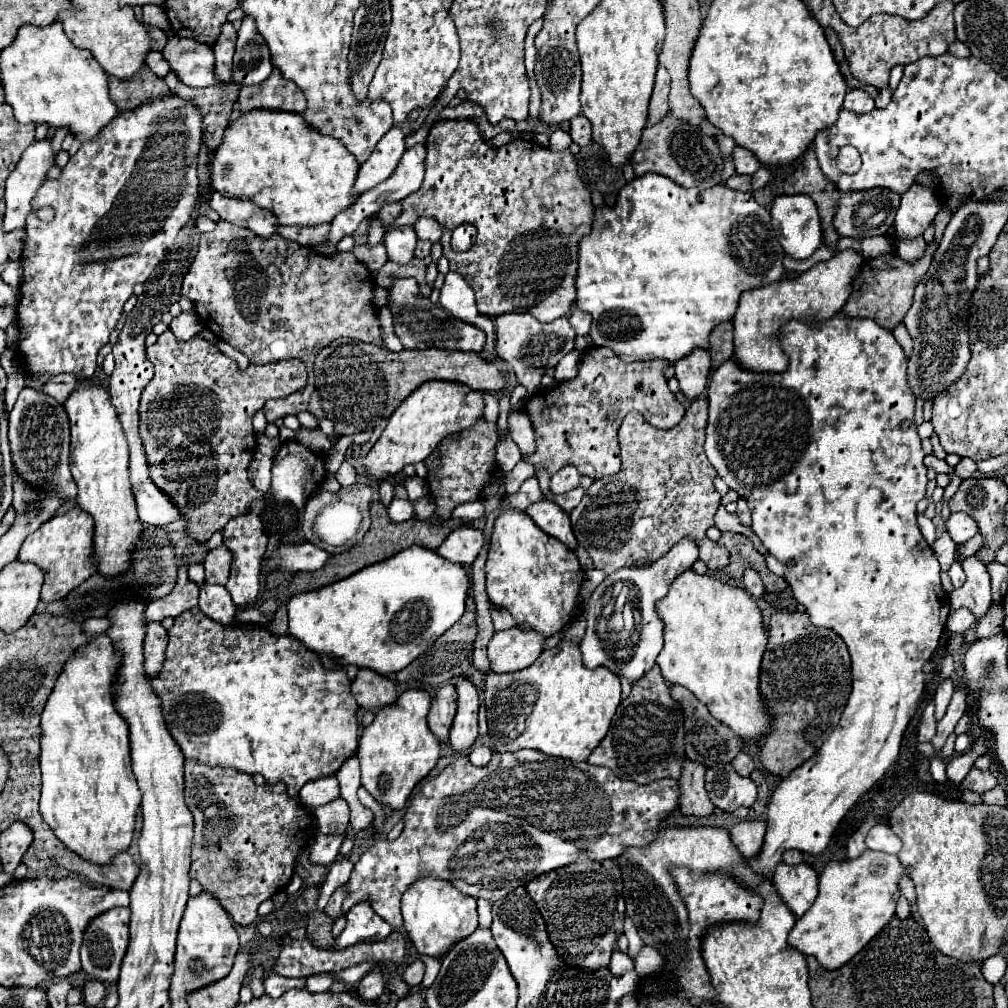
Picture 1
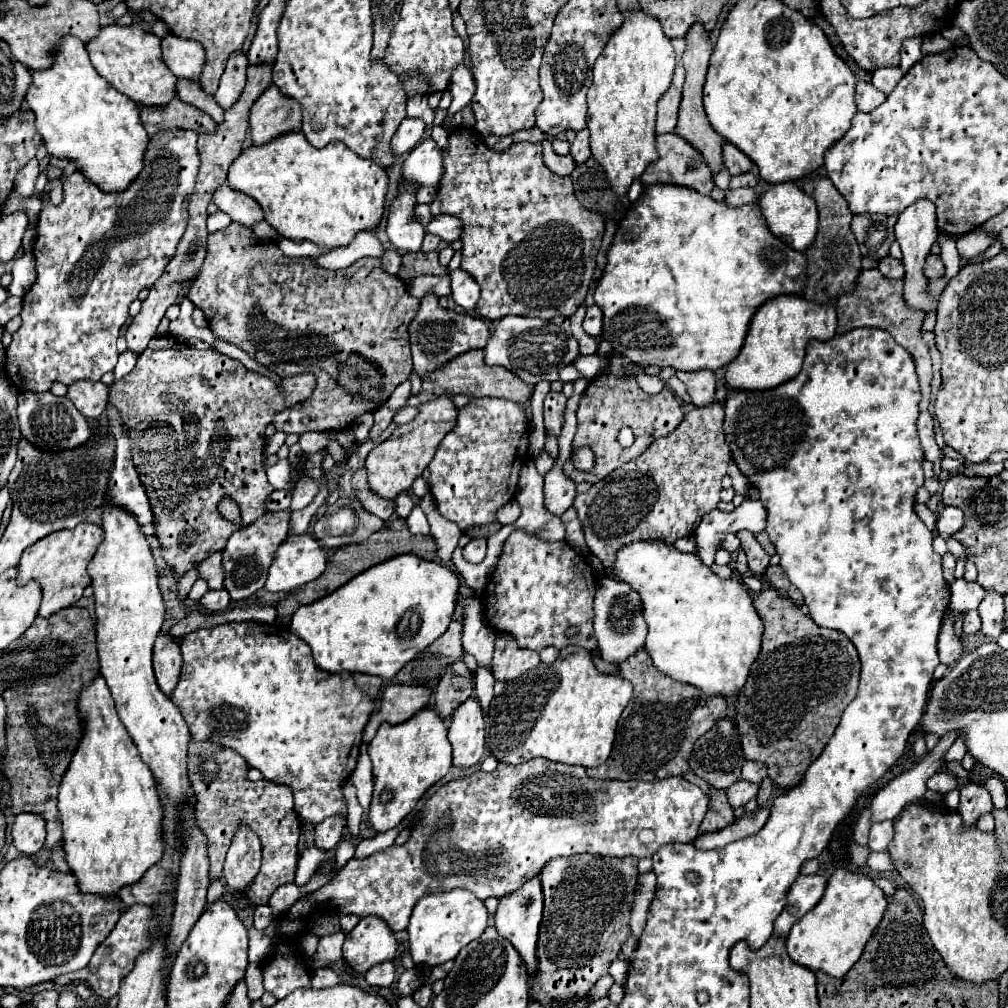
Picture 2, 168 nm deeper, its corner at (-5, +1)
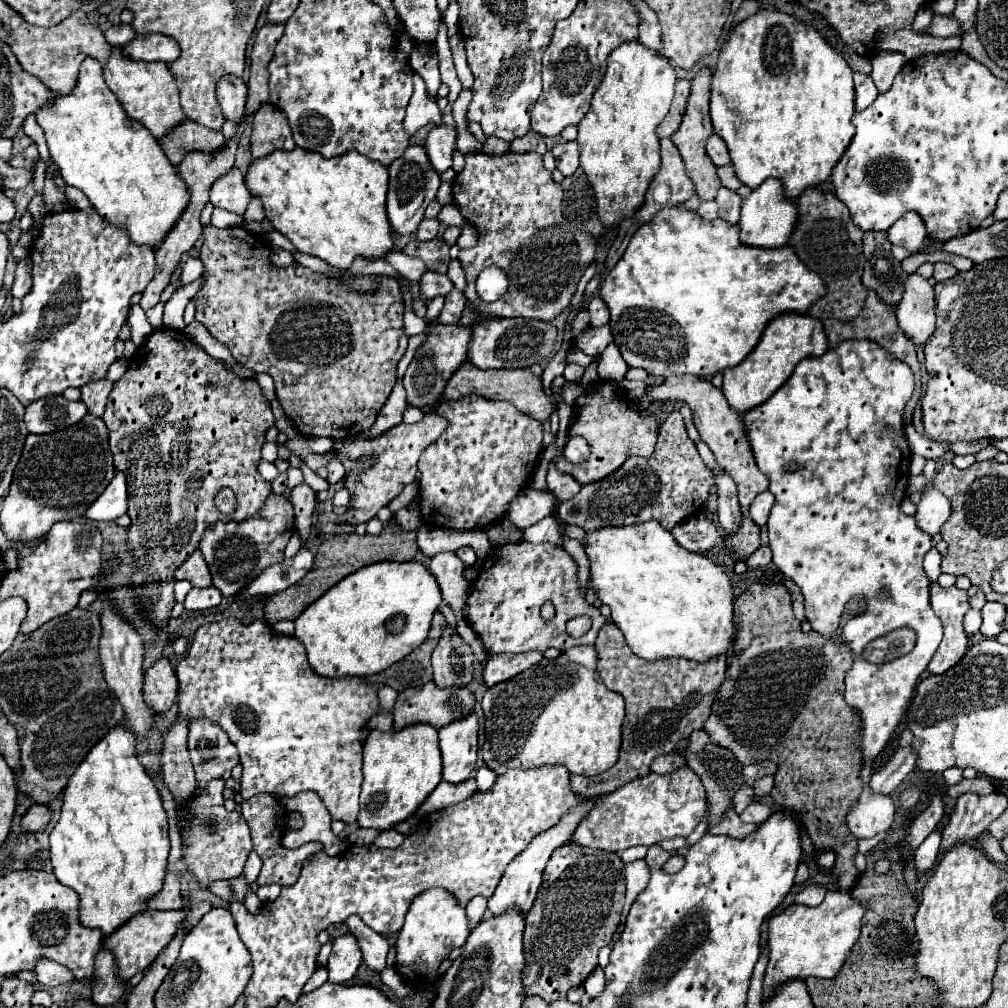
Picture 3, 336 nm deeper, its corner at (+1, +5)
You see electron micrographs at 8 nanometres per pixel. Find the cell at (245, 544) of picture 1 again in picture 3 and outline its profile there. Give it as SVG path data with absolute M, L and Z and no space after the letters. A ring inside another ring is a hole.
M270 495L256 517L246 521L218 521L210 525L200 541L200 551L210 567L214 587L224 597L234 597L252 583L266 567L284 559L284 547L294 529L294 507L284 495Z

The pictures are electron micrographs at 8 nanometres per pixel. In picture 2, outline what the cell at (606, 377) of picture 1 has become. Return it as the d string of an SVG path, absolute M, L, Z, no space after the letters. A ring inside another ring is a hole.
M610 359L610 363L612 363L612 369L608 373L598 375L596 379L592 379L588 383L588 387L580 399L580 405L578 405L578 413L576 413L578 429L574 435L574 449L588 445L596 453L596 467L590 473L580 473L574 469L572 461L564 463L564 475L570 477L574 483L582 483L582 481L596 483L596 481L604 479L620 465L642 455L654 439L660 439L660 437L666 437L668 433L672 433L684 419L684 411L672 391L662 389L658 395L646 395L638 387L634 375L626 367L622 367L620 359ZM620 369L628 375L628 379L618 377ZM622 427L630 427L634 431L636 439L634 439L632 447L620 447L618 433Z

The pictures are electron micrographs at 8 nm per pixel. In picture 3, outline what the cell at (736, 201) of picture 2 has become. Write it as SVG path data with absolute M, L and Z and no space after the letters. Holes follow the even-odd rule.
M710 199L710 201L704 201L700 207L698 207L698 215L702 217L702 219L716 219L718 217L718 203L714 201L714 199Z

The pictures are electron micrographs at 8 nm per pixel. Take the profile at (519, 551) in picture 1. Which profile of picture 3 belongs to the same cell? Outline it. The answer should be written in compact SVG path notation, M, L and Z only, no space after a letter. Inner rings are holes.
M528 541L494 547L490 551L490 557L482 563L480 575L472 583L466 601L466 619L482 639L488 655L546 651L548 647L566 651L574 645L594 645L600 627L606 623L600 609L584 599L578 583L578 563L568 551L550 543L532 545ZM544 601L552 601L556 607L556 617L552 621L540 617ZM578 615L588 615L592 627L586 635L574 639L566 633L566 621Z

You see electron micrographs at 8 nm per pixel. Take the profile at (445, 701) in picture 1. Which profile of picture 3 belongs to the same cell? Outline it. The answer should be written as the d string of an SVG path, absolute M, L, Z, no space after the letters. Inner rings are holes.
M446 627L432 653L432 667L434 683L440 689L460 689L474 677L472 649L456 631Z

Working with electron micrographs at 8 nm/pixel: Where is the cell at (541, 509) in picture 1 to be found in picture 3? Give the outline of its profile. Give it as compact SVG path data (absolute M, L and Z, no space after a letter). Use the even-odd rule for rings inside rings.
M544 517L542 521L526 527L522 537L526 541L530 541L530 543L554 543L554 545L562 545L560 533L558 533L558 521L554 517Z

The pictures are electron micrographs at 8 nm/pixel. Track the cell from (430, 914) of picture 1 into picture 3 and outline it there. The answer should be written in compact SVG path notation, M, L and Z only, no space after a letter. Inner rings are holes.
M430 889L420 893L406 913L404 927L396 939L396 971L408 983L428 983L436 981L440 963L448 957L448 953L456 947L462 947L466 941L468 929L468 915L466 909L454 901L454 895L446 889Z

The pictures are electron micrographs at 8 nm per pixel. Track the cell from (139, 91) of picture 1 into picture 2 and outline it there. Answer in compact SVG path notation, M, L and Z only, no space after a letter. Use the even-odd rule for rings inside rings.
M172 99L164 107L140 107L140 117L150 137L168 129L192 129L196 133L216 131L216 123L210 115L180 99Z

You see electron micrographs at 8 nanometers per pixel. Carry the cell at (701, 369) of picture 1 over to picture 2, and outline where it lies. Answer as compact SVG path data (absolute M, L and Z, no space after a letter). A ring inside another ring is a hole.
M700 371L700 373L676 373L676 377L686 385L692 403L696 407L708 407L712 405L714 399L714 391L716 391L716 379L712 371Z

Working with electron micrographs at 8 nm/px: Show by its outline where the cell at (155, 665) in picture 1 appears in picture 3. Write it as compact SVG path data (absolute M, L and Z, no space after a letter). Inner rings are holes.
M160 657L146 671L146 679L144 679L146 703L156 713L166 713L176 701L176 691L178 691L178 681L176 681L174 665L170 659Z

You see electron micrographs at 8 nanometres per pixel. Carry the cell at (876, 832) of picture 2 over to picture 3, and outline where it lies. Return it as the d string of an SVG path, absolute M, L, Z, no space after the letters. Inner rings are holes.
M862 767L862 781L864 781L864 791L854 805L854 809L848 813L848 827L858 839L870 839L882 831L888 831L892 821L894 821L894 811L896 805L892 797L888 795L876 795L870 793L868 781L872 775L872 767Z

